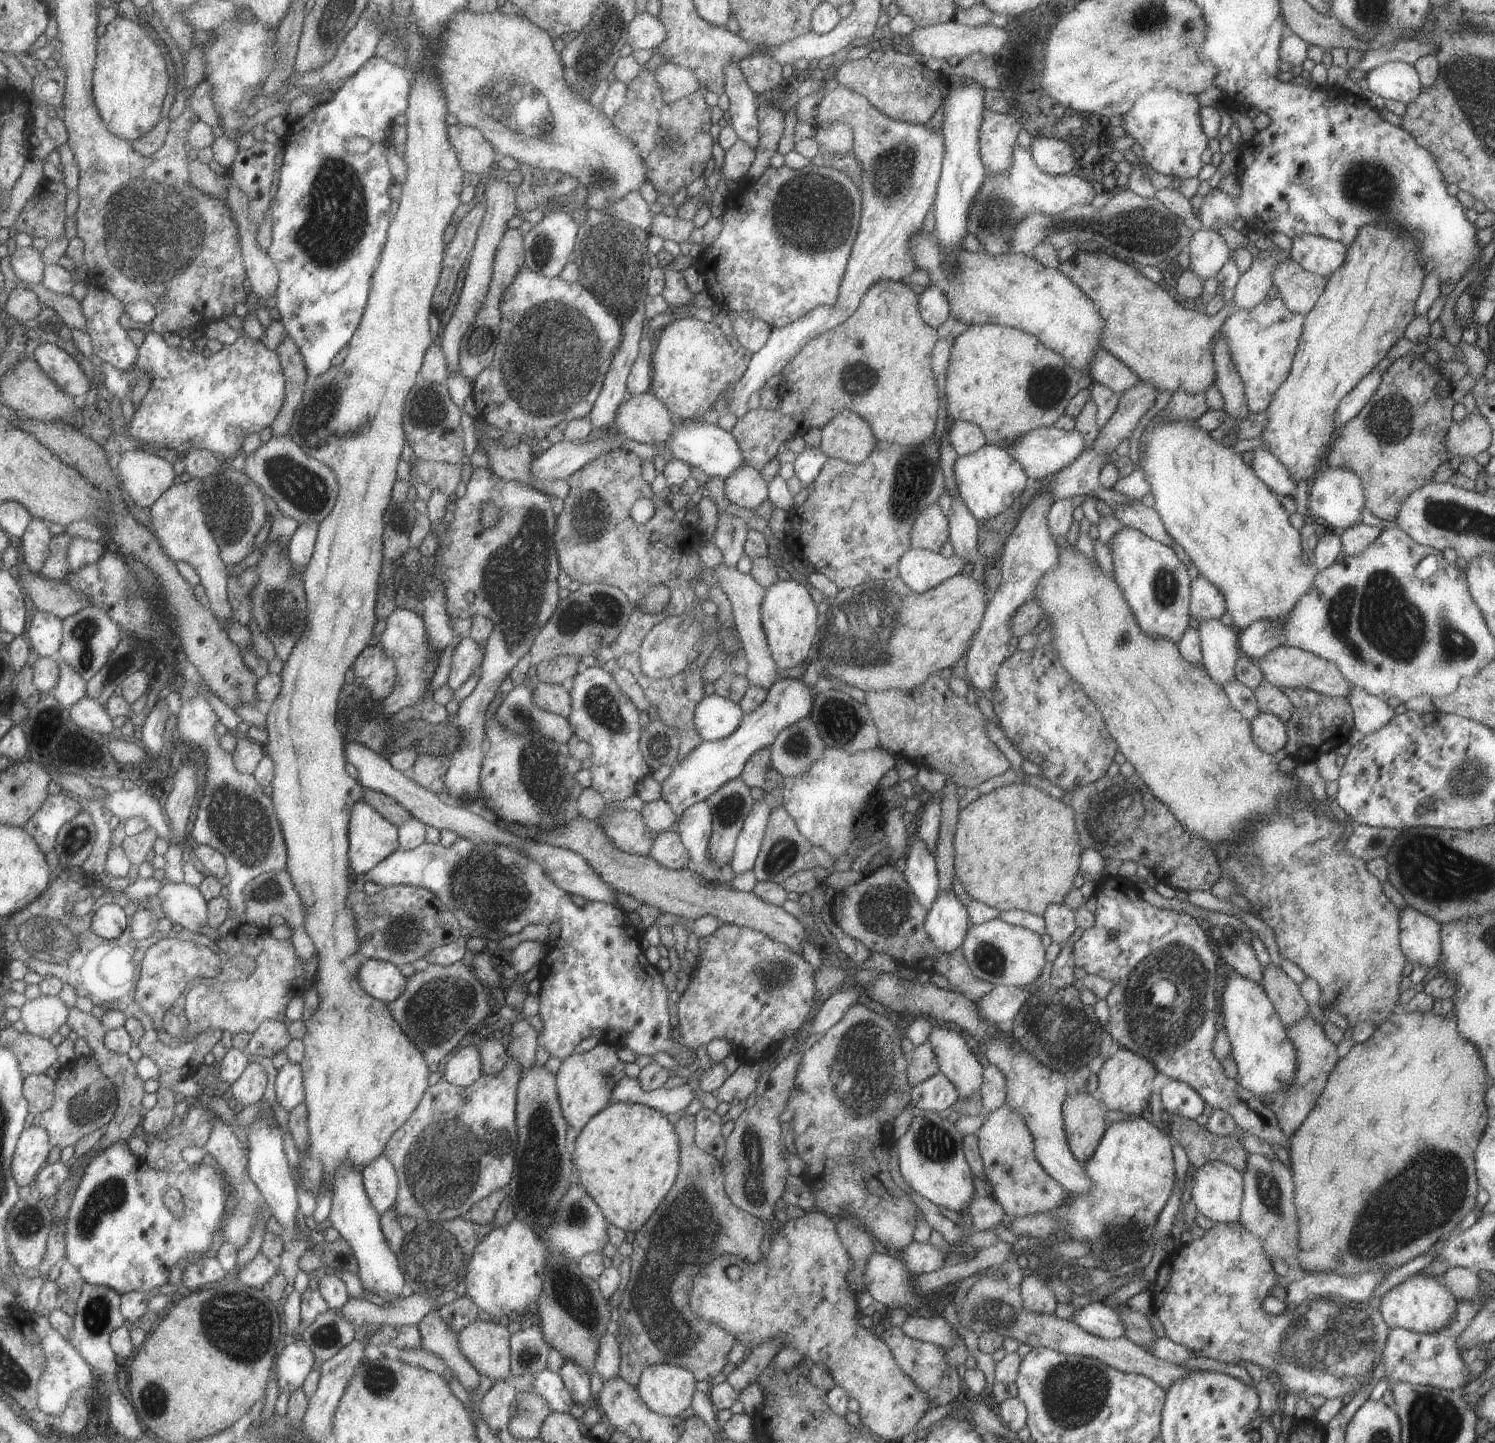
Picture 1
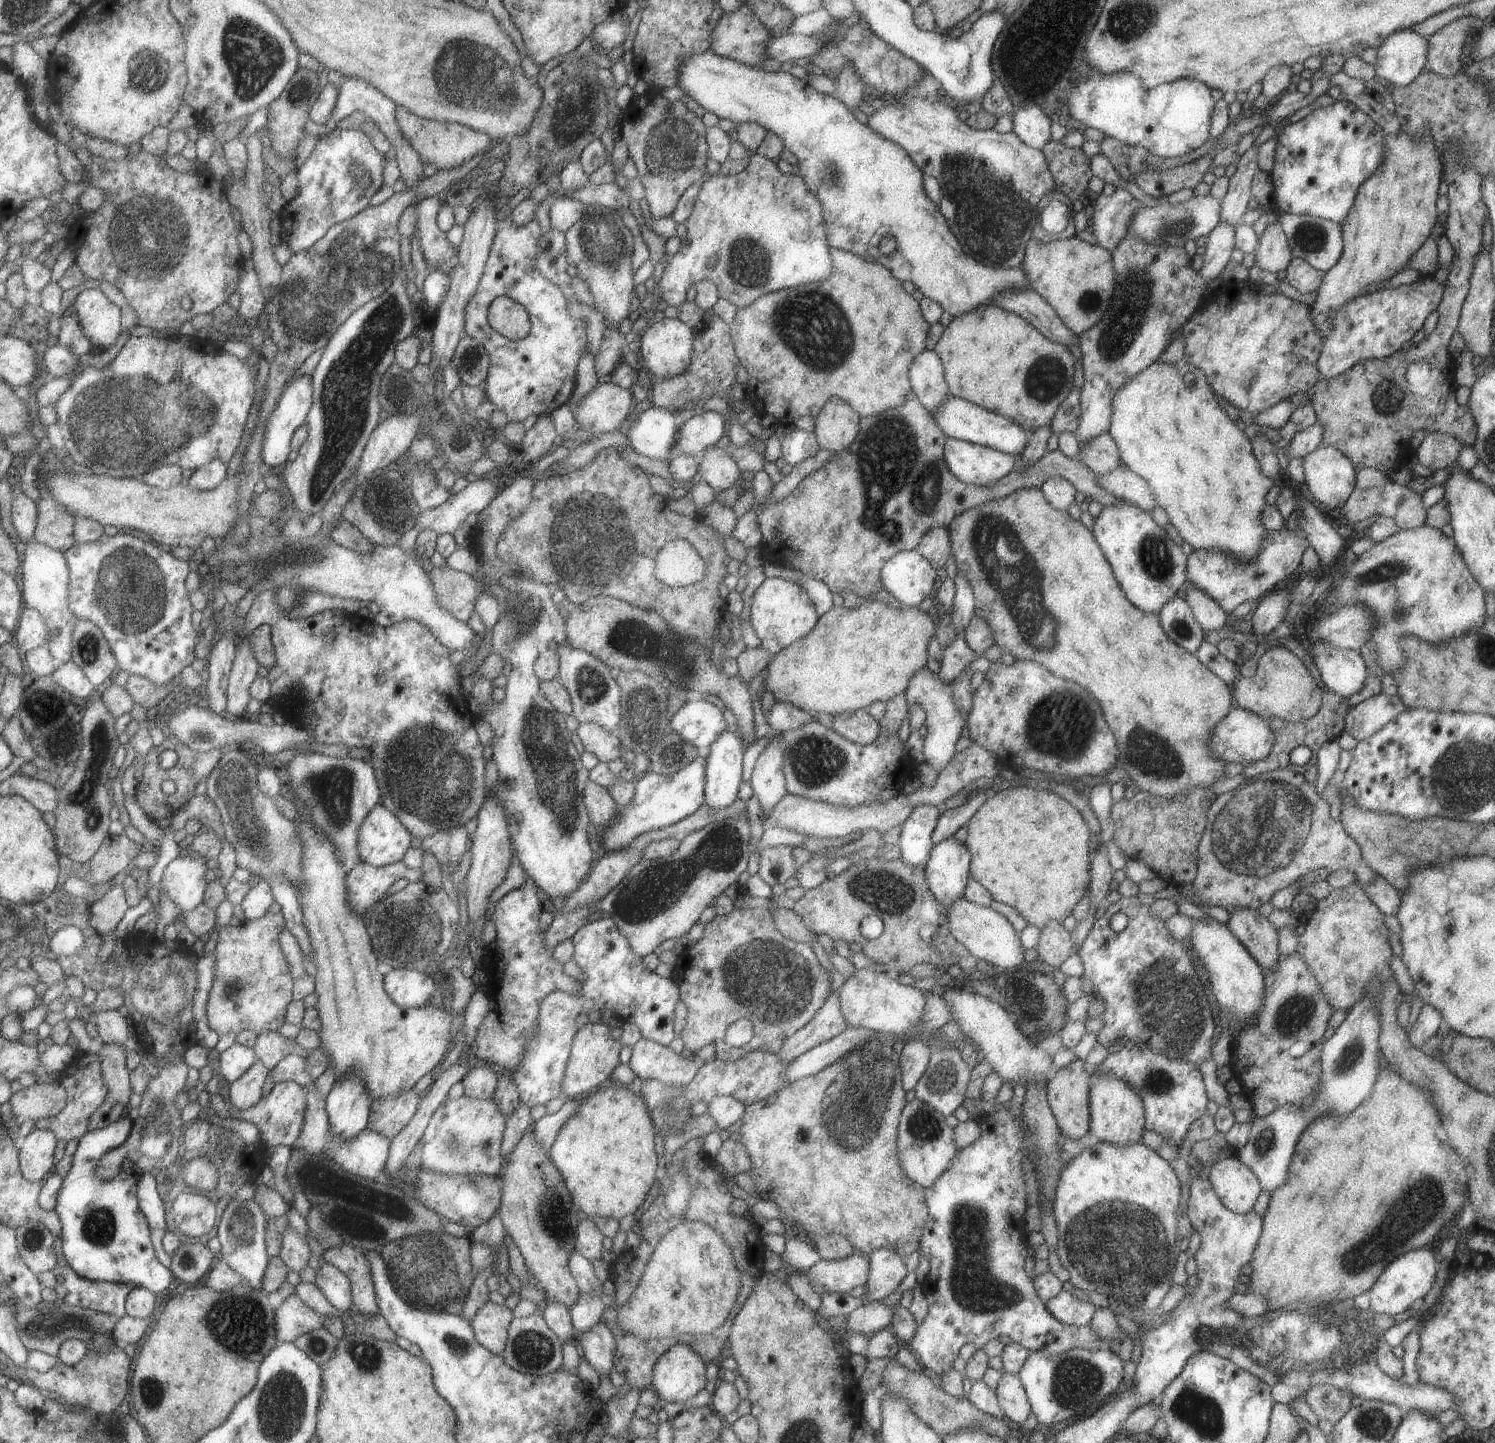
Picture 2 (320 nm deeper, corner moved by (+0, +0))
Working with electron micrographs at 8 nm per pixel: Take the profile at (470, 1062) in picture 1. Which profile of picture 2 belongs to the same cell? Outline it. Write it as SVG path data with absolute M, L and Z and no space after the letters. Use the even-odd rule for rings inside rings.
M473 1061L461 1084L466 1097L476 1099L492 1099L496 1089L497 1076L487 1063Z

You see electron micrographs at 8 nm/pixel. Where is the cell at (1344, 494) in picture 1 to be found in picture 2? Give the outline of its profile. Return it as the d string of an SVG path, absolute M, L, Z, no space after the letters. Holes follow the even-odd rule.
M1320 445L1301 458L1304 472L1303 489L1308 497L1328 512L1336 513L1335 507L1345 502L1355 484L1355 470L1351 461L1339 450L1331 446Z

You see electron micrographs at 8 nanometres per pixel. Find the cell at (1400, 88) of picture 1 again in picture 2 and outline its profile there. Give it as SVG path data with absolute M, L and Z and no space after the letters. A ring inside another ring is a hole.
M1410 28L1392 32L1376 48L1374 73L1389 86L1405 86L1424 71L1427 53L1427 37Z

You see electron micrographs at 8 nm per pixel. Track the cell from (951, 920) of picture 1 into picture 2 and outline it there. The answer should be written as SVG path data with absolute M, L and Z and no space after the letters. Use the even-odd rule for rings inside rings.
M953 837L933 845L924 866L924 877L932 895L944 906L964 894L970 876L970 852Z

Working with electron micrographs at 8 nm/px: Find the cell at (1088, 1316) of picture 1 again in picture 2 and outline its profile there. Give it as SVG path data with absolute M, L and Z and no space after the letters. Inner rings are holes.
M1060 1290L1053 1298L1047 1299L1044 1305L1051 1316L1063 1324L1076 1327L1087 1325L1095 1310L1091 1302L1078 1300L1065 1290Z

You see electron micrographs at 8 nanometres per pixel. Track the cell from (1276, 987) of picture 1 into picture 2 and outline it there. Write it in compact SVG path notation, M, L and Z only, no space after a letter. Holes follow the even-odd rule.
M1235 907L1229 912L1226 927L1241 941L1247 952L1259 963L1263 969L1274 969L1278 959L1278 934L1276 928L1259 912L1258 909Z

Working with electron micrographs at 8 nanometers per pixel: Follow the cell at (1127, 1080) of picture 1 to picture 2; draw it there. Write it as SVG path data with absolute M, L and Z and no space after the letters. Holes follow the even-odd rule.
M1089 1076L1088 1109L1088 1140L1103 1141L1120 1147L1139 1142L1144 1131L1144 1110L1140 1097L1126 1081L1115 1076Z

